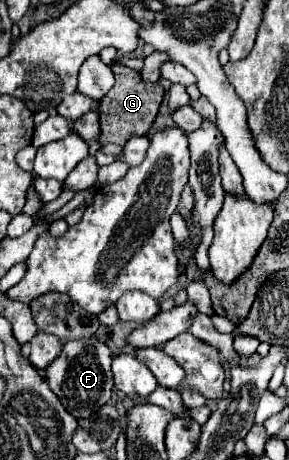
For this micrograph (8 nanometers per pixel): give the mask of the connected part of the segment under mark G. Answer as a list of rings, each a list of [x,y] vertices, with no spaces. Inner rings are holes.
[[[114,64],[112,66],[112,72],[116,76],[116,84],[114,88],[100,100],[100,124],[102,124],[102,132],[100,132],[100,142],[102,144],[120,144],[124,146],[124,142],[128,142],[128,138],[132,136],[144,136],[156,114],[158,114],[158,108],[162,104],[162,98],[164,98],[164,88],[156,82],[156,84],[150,84],[150,82],[144,82],[140,78],[140,72],[136,70],[130,70],[126,66],[120,66],[120,64]]]

